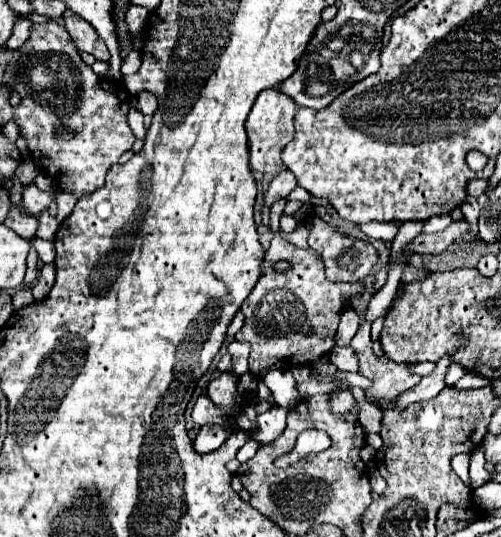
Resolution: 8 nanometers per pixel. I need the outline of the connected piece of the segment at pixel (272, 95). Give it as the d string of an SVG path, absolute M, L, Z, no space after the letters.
M276 88L264 90L258 94L254 108L248 114L246 120L246 134L248 134L248 150L250 150L250 168L254 172L276 176L282 170L286 170L280 154L284 146L292 140L295 134L294 117L296 114L296 102L290 100L286 94L282 94Z

